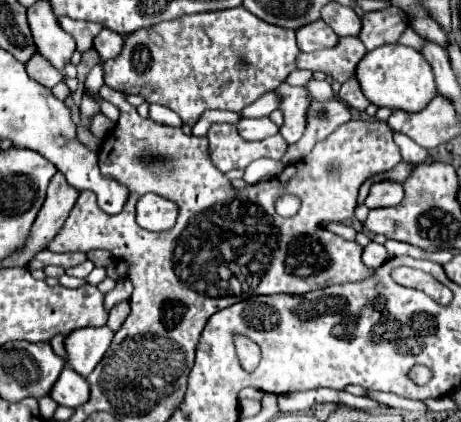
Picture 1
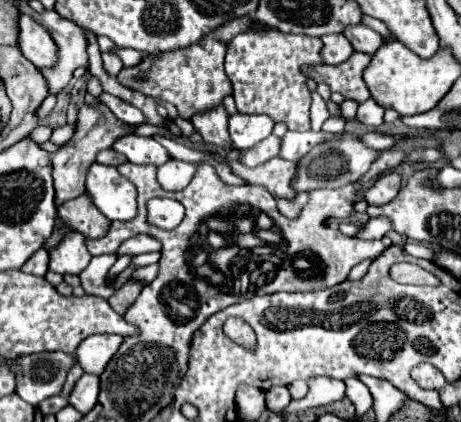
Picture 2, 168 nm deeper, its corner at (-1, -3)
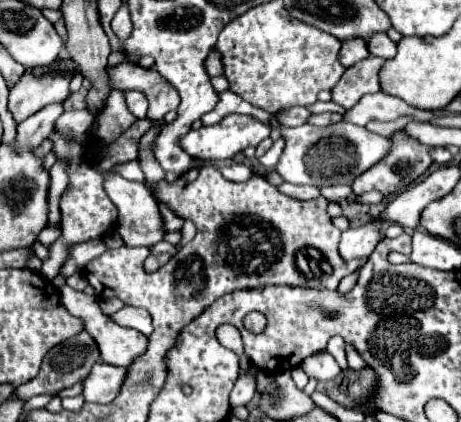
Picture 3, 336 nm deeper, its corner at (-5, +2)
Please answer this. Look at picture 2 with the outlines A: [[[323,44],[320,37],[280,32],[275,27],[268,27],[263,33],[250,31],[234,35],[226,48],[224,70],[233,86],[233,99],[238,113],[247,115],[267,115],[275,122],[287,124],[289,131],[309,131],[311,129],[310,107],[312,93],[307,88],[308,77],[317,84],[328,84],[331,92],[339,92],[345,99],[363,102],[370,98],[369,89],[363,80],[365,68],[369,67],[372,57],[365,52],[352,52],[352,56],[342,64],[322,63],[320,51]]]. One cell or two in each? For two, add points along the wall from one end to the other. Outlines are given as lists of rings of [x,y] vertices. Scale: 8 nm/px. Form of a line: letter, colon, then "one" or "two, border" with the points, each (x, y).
A: two, border (321, 63), (305, 64), (301, 69), (308, 76)

